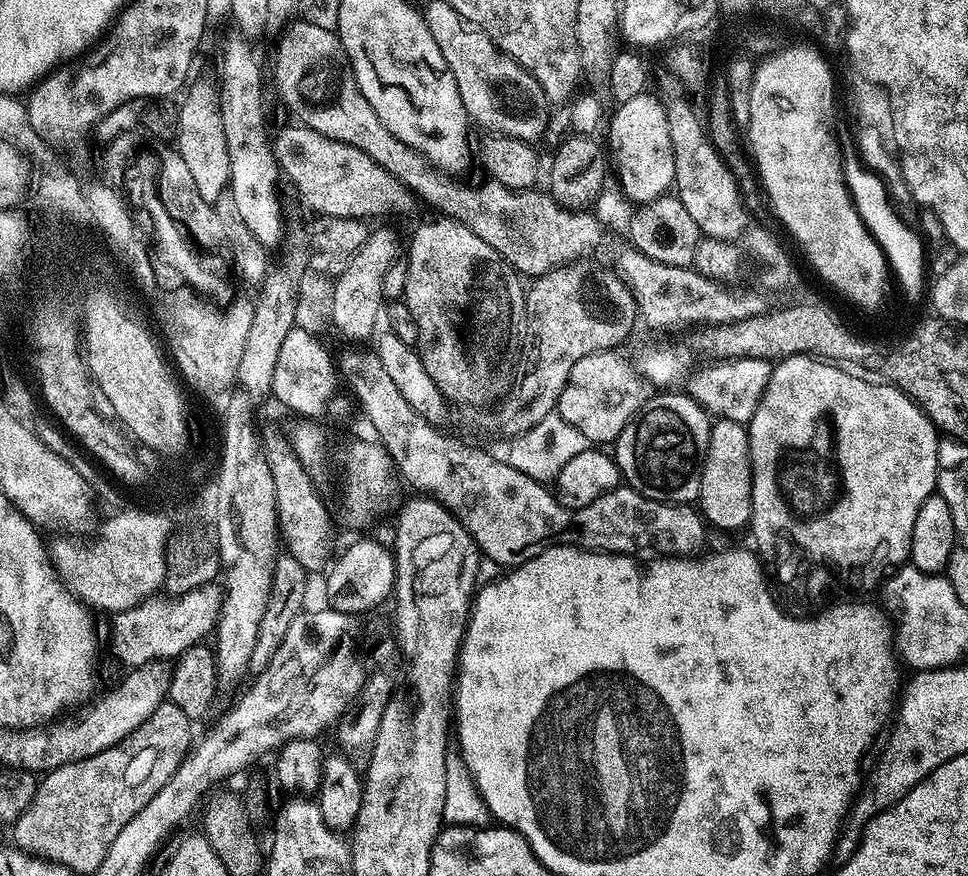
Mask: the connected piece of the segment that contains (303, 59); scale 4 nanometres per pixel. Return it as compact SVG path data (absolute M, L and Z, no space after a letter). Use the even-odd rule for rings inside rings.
M303 18L293 19L288 25L272 56L272 76L276 79L281 102L297 116L293 117L303 127L334 142L346 142L362 150L362 154L378 162L382 170L392 172L396 168L410 167L412 148L394 138L394 134L382 126L382 118L374 114L374 106L366 102L366 94L362 94L354 78L346 50L335 31Z

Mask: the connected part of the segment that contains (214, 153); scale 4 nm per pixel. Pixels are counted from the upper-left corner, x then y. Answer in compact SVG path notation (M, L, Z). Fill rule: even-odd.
M194 84L187 89L188 97L185 98L184 104L182 100L178 108L180 133L176 136L174 147L180 153L182 162L186 162L202 198L215 205L223 196L225 199L230 188L230 150L226 150L226 130L222 130L222 114L217 89L207 88L204 84Z

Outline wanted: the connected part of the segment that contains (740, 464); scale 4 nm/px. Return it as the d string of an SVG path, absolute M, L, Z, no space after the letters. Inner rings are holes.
M717 419L710 430L710 446L702 470L702 490L698 501L699 511L705 521L716 528L740 528L752 518L752 458L748 430L743 423Z

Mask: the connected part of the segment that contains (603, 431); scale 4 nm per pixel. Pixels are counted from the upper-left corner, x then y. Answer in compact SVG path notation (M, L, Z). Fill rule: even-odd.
M616 350L595 352L574 362L574 370L570 370L570 378L560 395L559 416L596 446L611 445L642 408L640 382L620 354Z

